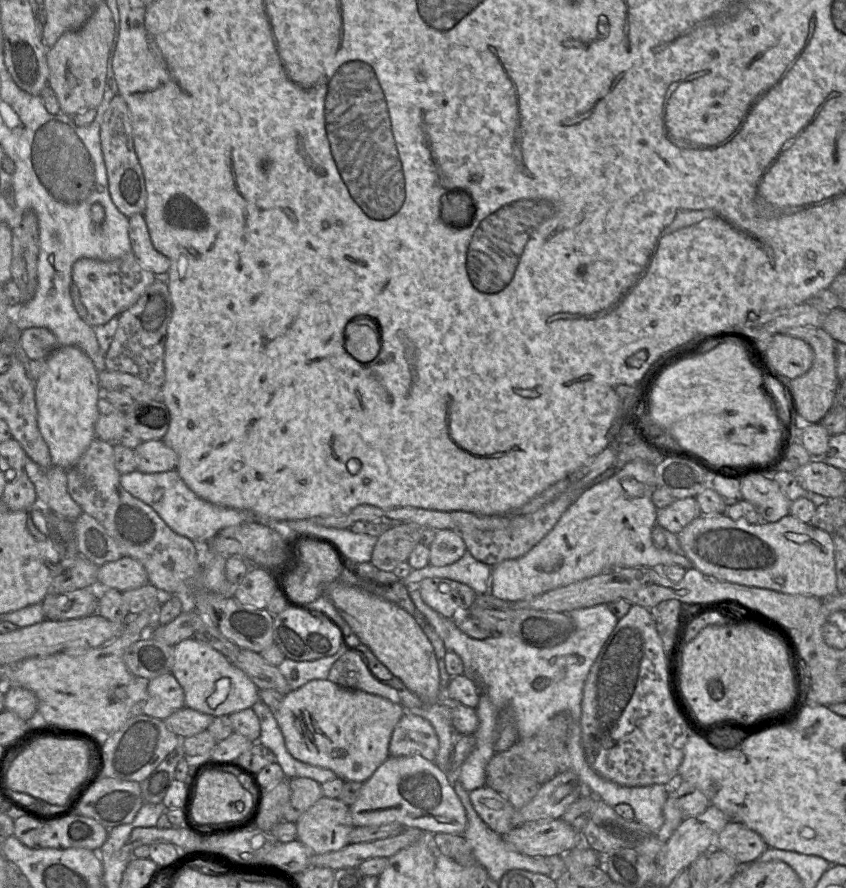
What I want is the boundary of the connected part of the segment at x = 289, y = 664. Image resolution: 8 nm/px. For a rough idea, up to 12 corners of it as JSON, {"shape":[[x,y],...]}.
{"shape":[[348,649],[312,661],[284,658],[278,670],[295,690],[314,679],[327,679],[331,666]]}

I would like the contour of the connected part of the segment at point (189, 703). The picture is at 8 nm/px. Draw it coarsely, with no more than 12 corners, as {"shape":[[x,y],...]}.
{"shape":[[192,637],[171,673],[185,707],[215,717],[260,700],[249,677]]}

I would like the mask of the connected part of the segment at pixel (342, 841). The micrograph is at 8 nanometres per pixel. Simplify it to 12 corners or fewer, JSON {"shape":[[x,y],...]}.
{"shape":[[321,797],[295,823],[311,853],[349,844],[350,807]]}

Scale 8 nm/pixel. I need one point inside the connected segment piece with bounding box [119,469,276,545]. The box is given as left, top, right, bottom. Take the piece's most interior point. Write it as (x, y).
(185, 513)

